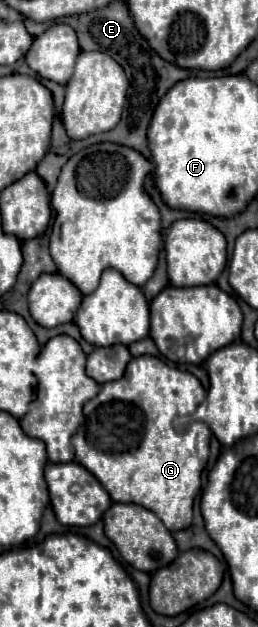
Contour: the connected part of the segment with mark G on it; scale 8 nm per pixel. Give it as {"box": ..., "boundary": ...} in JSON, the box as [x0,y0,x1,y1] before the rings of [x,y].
{"box":[71,356,211,530],"boundary":[[[155,356],[133,358],[125,368],[121,380],[107,382],[105,386],[101,386],[99,394],[85,404],[83,424],[71,438],[75,462],[85,466],[101,482],[101,486],[105,486],[113,502],[145,506],[161,518],[167,530],[183,530],[191,524],[193,518],[193,500],[201,488],[201,472],[209,458],[211,430],[203,422],[197,422],[191,426],[189,432],[175,434],[171,420],[177,416],[193,414],[203,402],[203,398],[205,390],[193,374],[171,368]]]}

